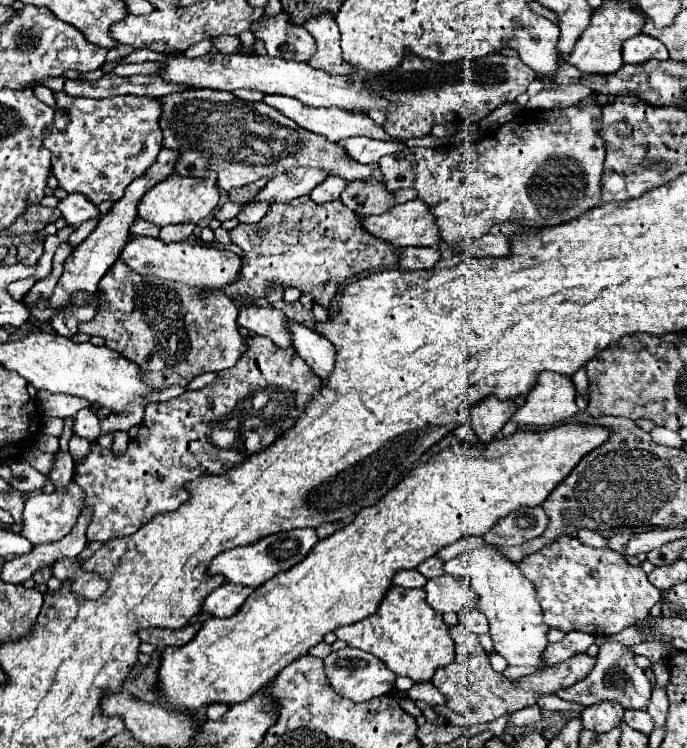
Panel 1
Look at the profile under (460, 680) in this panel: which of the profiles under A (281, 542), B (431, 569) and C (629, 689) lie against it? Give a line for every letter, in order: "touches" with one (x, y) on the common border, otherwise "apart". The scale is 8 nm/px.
A: apart
B: apart
C: touches (580, 680)

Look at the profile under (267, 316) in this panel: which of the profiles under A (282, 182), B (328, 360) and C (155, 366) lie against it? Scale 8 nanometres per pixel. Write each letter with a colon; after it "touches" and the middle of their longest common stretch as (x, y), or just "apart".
A: apart
B: touches (288, 332)
C: touches (236, 317)

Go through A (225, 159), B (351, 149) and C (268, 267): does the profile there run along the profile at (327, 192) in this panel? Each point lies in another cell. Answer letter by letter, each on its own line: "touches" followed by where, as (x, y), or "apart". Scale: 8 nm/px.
A: touches (340, 176)
B: apart
C: touches (321, 203)

